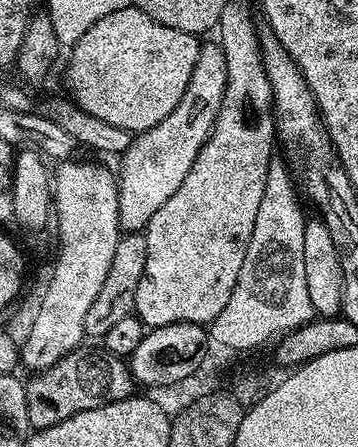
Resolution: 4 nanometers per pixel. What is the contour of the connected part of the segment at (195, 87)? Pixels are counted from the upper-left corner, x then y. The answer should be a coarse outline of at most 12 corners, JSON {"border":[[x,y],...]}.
{"border":[[198,49],[188,89],[120,155],[118,221],[141,232],[214,131],[226,62]]}

